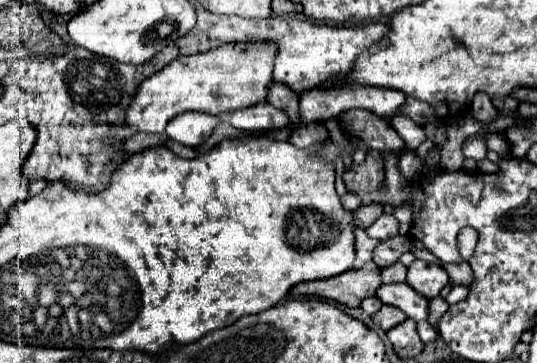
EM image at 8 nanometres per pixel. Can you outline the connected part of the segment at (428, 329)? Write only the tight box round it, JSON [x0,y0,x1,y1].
[418,320,438,344]

